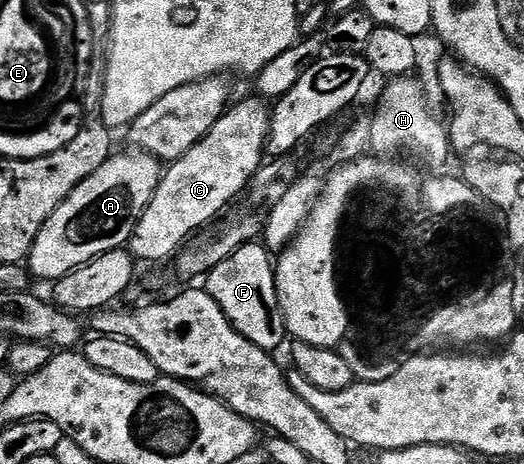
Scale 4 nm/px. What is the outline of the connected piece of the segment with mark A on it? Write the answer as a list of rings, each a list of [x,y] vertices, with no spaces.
[[[114,153],[103,164],[103,168],[91,172],[91,176],[87,176],[87,180],[83,180],[83,184],[79,184],[75,192],[71,192],[71,196],[67,196],[67,200],[55,208],[47,224],[43,224],[27,259],[27,269],[34,279],[42,278],[46,284],[52,284],[83,264],[103,256],[103,252],[122,249],[128,243],[139,224],[139,216],[143,216],[147,204],[151,204],[151,196],[155,196],[155,188],[159,188],[163,173],[162,163],[153,155],[129,153],[133,154]]]

